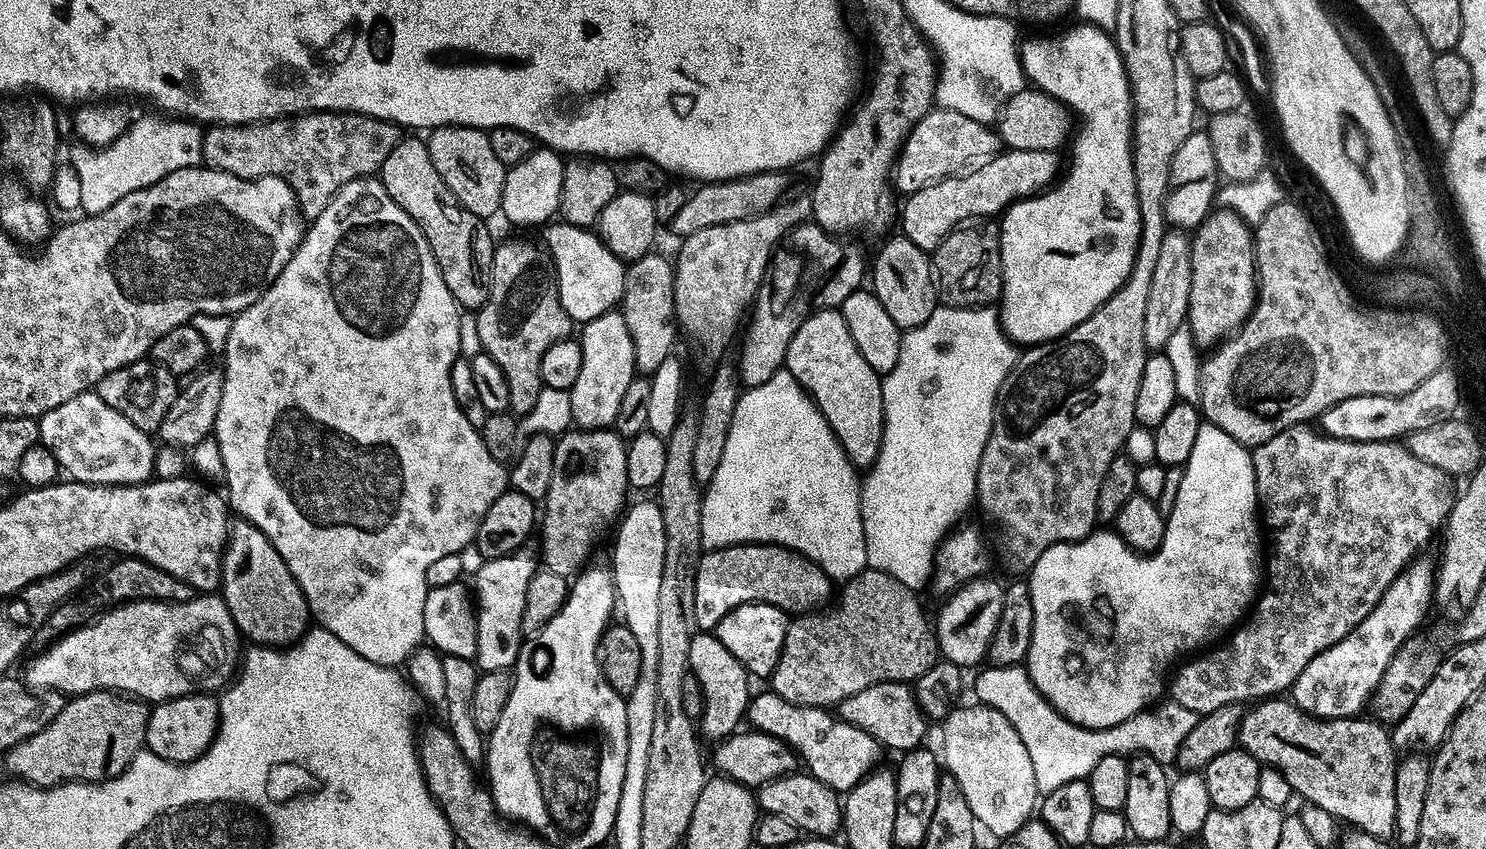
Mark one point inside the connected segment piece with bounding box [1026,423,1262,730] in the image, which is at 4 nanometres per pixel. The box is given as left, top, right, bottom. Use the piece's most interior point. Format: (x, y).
(1103, 644)

